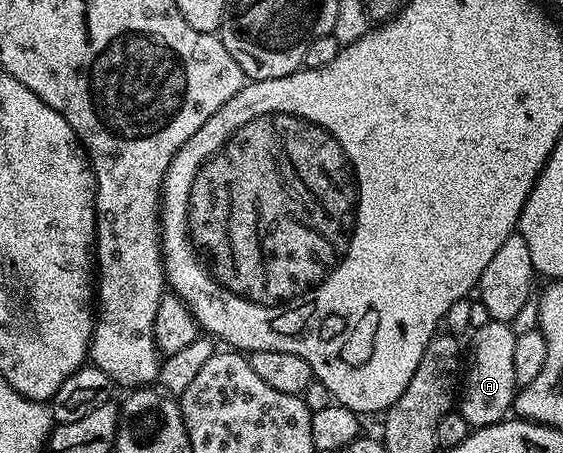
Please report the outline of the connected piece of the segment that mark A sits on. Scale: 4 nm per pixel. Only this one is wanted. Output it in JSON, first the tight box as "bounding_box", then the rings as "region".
{"bounding_box":[456,320,518,429],"region":[[[492,320],[483,328],[473,331],[470,337],[472,340],[470,346],[468,342],[468,354],[471,356],[469,362],[467,359],[464,368],[456,410],[464,416],[464,420],[467,420],[473,429],[478,429],[503,421],[513,405],[518,386],[515,376],[517,335],[509,323]]]}

